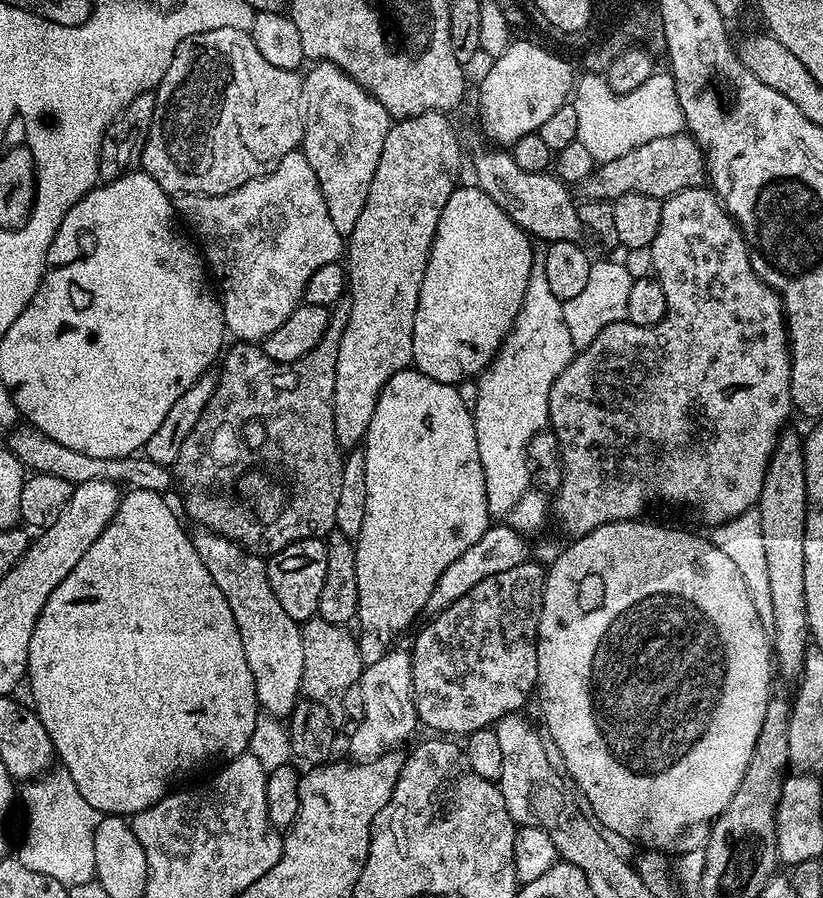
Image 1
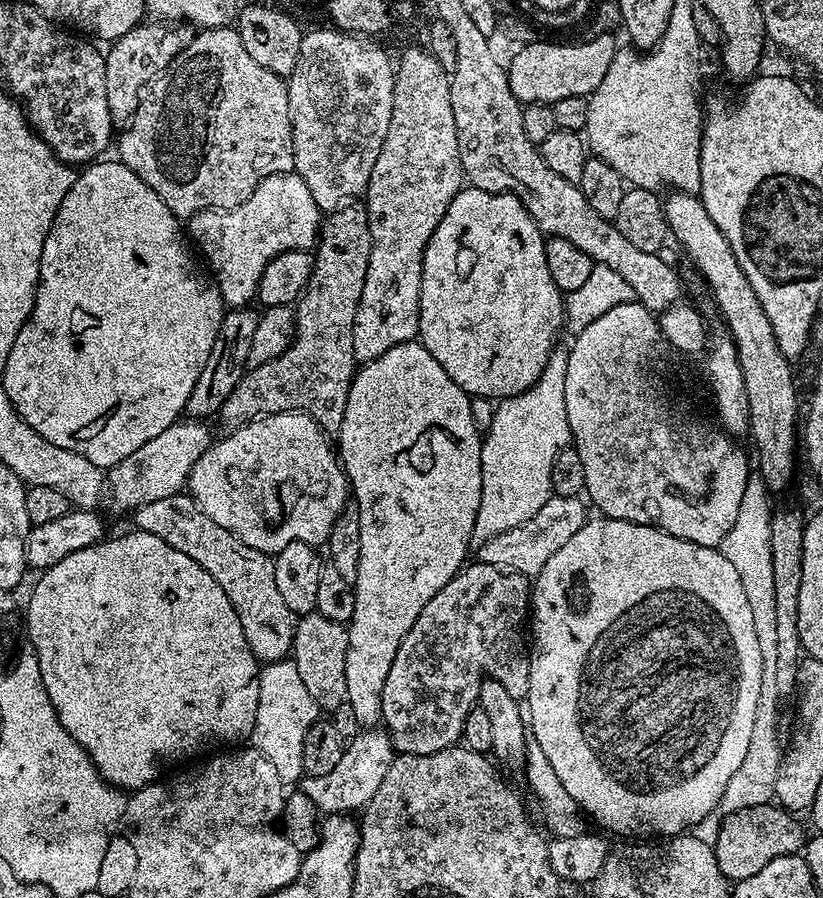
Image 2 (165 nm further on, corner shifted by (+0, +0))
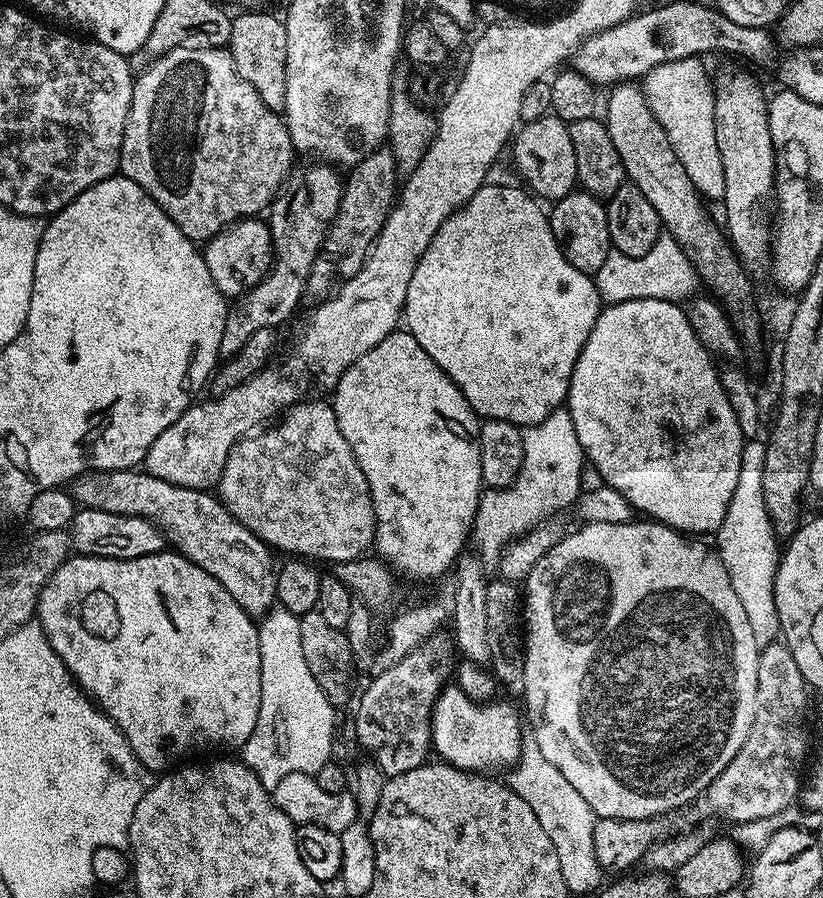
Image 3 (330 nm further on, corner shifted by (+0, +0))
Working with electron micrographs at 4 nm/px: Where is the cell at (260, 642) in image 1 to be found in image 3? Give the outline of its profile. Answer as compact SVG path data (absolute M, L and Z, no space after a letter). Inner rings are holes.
M143 470L86 472L71 481L70 491L77 505L85 508L145 516L154 522L164 531L171 547L190 562L202 566L206 574L218 578L218 582L226 586L230 598L234 598L248 616L265 616L277 603L273 553L253 532L246 530L242 522L235 520L211 491L179 488Z

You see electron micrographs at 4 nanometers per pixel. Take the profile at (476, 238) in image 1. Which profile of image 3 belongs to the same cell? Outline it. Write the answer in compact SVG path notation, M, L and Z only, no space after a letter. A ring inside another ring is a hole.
M486 182L468 199L464 207L457 208L450 218L446 218L438 234L434 234L430 246L426 246L408 283L402 320L406 331L418 338L418 346L422 346L422 350L426 350L426 354L430 354L430 358L434 358L434 362L442 366L454 386L462 390L466 402L477 416L484 420L501 420L517 426L527 426L542 422L555 408L567 401L574 362L578 362L578 354L582 354L582 346L586 346L586 338L590 338L590 330L594 330L594 322L598 322L602 301L595 279L589 273L578 270L578 266L570 266L570 262L566 262L566 254L562 254L552 233L548 212L540 209L541 205L523 187L511 188L508 184L492 183Z

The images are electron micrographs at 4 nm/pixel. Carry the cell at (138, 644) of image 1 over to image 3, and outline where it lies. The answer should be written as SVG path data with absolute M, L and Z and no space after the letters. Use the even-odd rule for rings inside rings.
M165 550L165 551L162 551L162 552L159 552L159 553L158 553L158 554L146 554L146 555L145 555L145 556L143 556L143 557L142 557L142 558L138 558L138 559L137 559L137 560L115 560L115 559L114 559L114 558L102 558L102 557L101 557L101 556L82 556L82 555L79 555L79 554L72 554L72 555L69 555L69 557L68 557L68 559L67 559L67 560L65 560L65 561L64 561L64 563L63 563L63 564L59 564L59 565L58 565L58 567L57 567L57 568L56 568L56 569L55 569L55 570L54 570L54 574L53 574L53 575L52 575L52 577L51 577L51 578L49 578L49 580L48 580L48 581L47 581L47 582L46 582L46 586L42 586L42 590L41 590L41 591L40 591L40 597L39 597L39 598L38 598L38 602L37 602L37 603L36 603L36 614L35 614L35 619L37 619L37 620L39 620L39 621L40 621L40 625L41 625L41 626L42 626L42 630L43 630L43 631L44 631L44 633L45 633L45 634L46 634L46 638L47 638L47 639L48 639L48 641L49 641L49 642L50 642L50 646L54 646L54 654L58 654L58 658L62 658L62 662L63 662L63 663L64 663L64 665L65 665L65 666L66 666L66 670L70 670L70 674L71 674L71 675L72 675L72 677L73 677L73 678L74 678L74 679L76 679L76 683L77 683L77 684L79 684L79 685L80 685L80 687L81 687L81 688L83 688L83 689L84 689L84 691L85 691L85 692L87 692L87 693L88 693L88 695L89 695L89 697L91 697L91 699L92 699L92 700L93 700L93 701L94 701L94 703L95 703L95 705L96 705L96 707L98 707L98 708L101 708L101 709L102 709L102 710L103 710L103 711L104 711L104 713L106 713L106 715L107 715L107 716L109 716L109 717L110 717L110 718L111 718L111 719L112 719L112 720L113 720L113 721L114 721L114 722L115 722L115 723L116 723L116 725L117 725L117 726L119 726L119 727L120 727L120 732L121 732L121 734L123 734L123 736L124 736L124 737L125 737L125 738L126 738L126 742L127 742L127 743L128 743L128 744L129 744L129 746L130 746L130 747L132 747L132 749L133 749L133 750L134 750L134 754L135 754L135 755L136 755L136 757L138 757L138 759L139 759L139 760L140 760L140 761L141 761L141 762L142 762L142 766L146 766L146 767L147 767L147 768L148 768L148 771L149 771L149 773L152 773L152 774L160 774L160 773L163 773L163 772L164 772L164 771L165 771L165 769L167 769L167 768L168 768L168 767L169 767L169 766L172 766L172 765L175 765L175 764L176 764L176 763L177 763L177 762L180 762L180 761L176 761L176 762L175 762L175 760L180 760L180 759L182 759L182 758L183 758L183 756L188 756L188 755L190 755L190 754L191 754L191 752L212 752L212 751L214 751L214 750L215 750L215 748L236 748L236 750L240 750L240 749L243 749L243 746L244 746L244 744L245 744L245 742L246 742L246 741L248 741L248 739L249 739L249 738L250 738L250 734L254 734L254 726L255 726L255 725L256 725L256 723L257 723L257 722L258 722L258 710L259 710L259 709L260 709L260 691L261 691L261 690L262 690L262 670L261 670L261 669L260 669L260 647L259 647L259 646L258 646L258 624L257 624L257 621L256 621L256 620L255 620L255 619L253 619L253 617L251 617L251 616L248 616L248 615L247 615L247 614L246 614L246 610L242 610L242 606L238 606L238 602L234 602L234 598L230 598L230 594L229 594L229 593L228 593L228 591L227 591L227 590L226 590L226 586L222 586L222 582L218 582L218 578L214 578L214 577L213 577L213 576L211 576L211 575L210 575L210 574L206 574L206 570L202 570L202 566L198 566L198 565L197 565L197 564L195 564L195 563L194 563L194 562L190 562L190 561L189 561L189 560L187 560L187 558L186 558L186 557L184 557L184 556L181 556L181 555L180 555L180 553L179 553L179 552L177 552L177 551L175 551L175 550Z

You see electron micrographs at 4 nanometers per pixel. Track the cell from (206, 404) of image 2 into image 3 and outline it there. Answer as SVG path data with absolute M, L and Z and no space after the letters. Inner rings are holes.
M323 162L305 164L308 165L301 172L296 170L289 175L288 179L284 181L283 188L276 193L276 199L267 209L266 223L272 235L272 268L266 274L266 278L262 278L262 282L258 282L253 288L245 288L241 296L235 297L229 303L226 326L222 329L221 357L227 358L238 354L238 350L242 350L242 346L246 346L246 342L258 330L279 329L279 324L286 323L295 314L300 299L305 299L312 267L321 255L328 226L340 208L340 199L344 193L344 180L333 165Z

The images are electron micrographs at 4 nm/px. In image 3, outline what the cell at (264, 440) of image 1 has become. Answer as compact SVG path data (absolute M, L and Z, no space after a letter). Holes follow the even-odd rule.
M381 146L374 149L362 162L358 162L347 173L344 180L344 193L340 199L340 208L328 226L322 249L323 258L318 258L312 267L308 279L307 295L319 302L333 291L335 276L347 278L353 276L363 266L368 250L376 240L376 235L388 220L388 214L394 207L394 197L398 192L398 169L391 148Z

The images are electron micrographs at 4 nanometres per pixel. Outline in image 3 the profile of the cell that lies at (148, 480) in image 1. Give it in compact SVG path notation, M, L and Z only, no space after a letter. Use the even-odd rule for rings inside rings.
M307 400L292 405L267 430L249 434L233 446L226 458L226 466L220 475L218 499L235 520L242 522L242 526L246 526L246 530L253 532L263 544L268 545L269 549L277 550L276 548L281 548L282 551L288 552L284 554L295 554L297 557L311 558L313 561L332 560L333 565L341 564L347 560L359 560L367 553L364 552L367 548L369 551L373 547L376 539L376 519L374 518L374 506L370 498L370 486L366 482L366 474L362 474L362 470L350 450L346 438L342 438L342 430L338 430L338 418L334 414L331 403L324 401L323 404L320 400Z

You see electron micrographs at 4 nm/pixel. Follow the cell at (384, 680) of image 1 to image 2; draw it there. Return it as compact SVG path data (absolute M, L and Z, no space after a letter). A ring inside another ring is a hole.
M379 727L360 730L348 748L343 749L338 766L325 777L305 775L302 780L302 790L314 802L314 806L324 814L352 814L357 810L367 808L370 798L382 786L382 778L386 778L386 770L390 770L394 759L392 739L387 731Z

